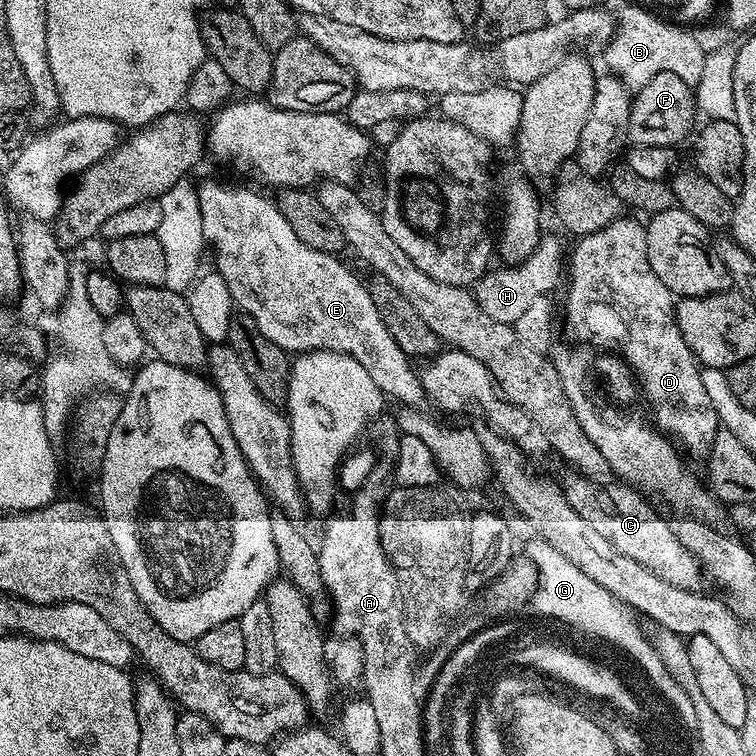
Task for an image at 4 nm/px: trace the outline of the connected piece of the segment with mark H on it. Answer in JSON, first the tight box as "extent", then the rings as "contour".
{"extent":[472,239,562,325],"contour":[[[545,239],[518,266],[501,266],[495,270],[489,269],[473,285],[472,293],[489,318],[503,324],[515,325],[519,317],[530,307],[534,298],[555,293],[556,283],[562,280],[562,266],[560,270],[560,244],[556,240]]]}

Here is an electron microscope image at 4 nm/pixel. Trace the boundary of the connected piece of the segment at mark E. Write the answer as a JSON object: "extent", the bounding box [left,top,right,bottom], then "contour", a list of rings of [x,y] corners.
{"extent":[196,180,425,408],"contour":[[[208,180],[203,185],[197,187],[196,194],[198,196],[198,206],[202,210],[202,230],[204,231],[205,241],[210,248],[216,251],[215,271],[220,273],[220,277],[226,282],[226,286],[230,286],[230,294],[232,295],[233,305],[243,315],[249,316],[254,320],[254,326],[258,326],[258,330],[262,334],[266,334],[266,338],[270,338],[270,342],[274,342],[274,346],[278,346],[282,351],[289,354],[299,354],[302,352],[341,352],[350,358],[354,358],[362,364],[366,369],[366,374],[370,374],[370,378],[374,378],[374,386],[378,386],[385,397],[392,396],[397,401],[397,405],[404,405],[410,408],[421,407],[421,403],[425,403],[424,387],[420,381],[419,371],[414,367],[413,361],[402,350],[402,346],[398,346],[398,342],[394,342],[394,338],[390,334],[390,325],[382,322],[382,314],[376,305],[375,295],[367,288],[342,261],[336,256],[331,256],[328,250],[324,248],[308,248],[306,242],[302,242],[302,238],[298,238],[298,234],[294,234],[294,229],[290,227],[290,222],[286,222],[286,218],[282,218],[282,214],[278,210],[275,199],[263,196],[260,192],[255,192],[252,188],[231,188],[228,184],[219,184],[216,180]]]}

